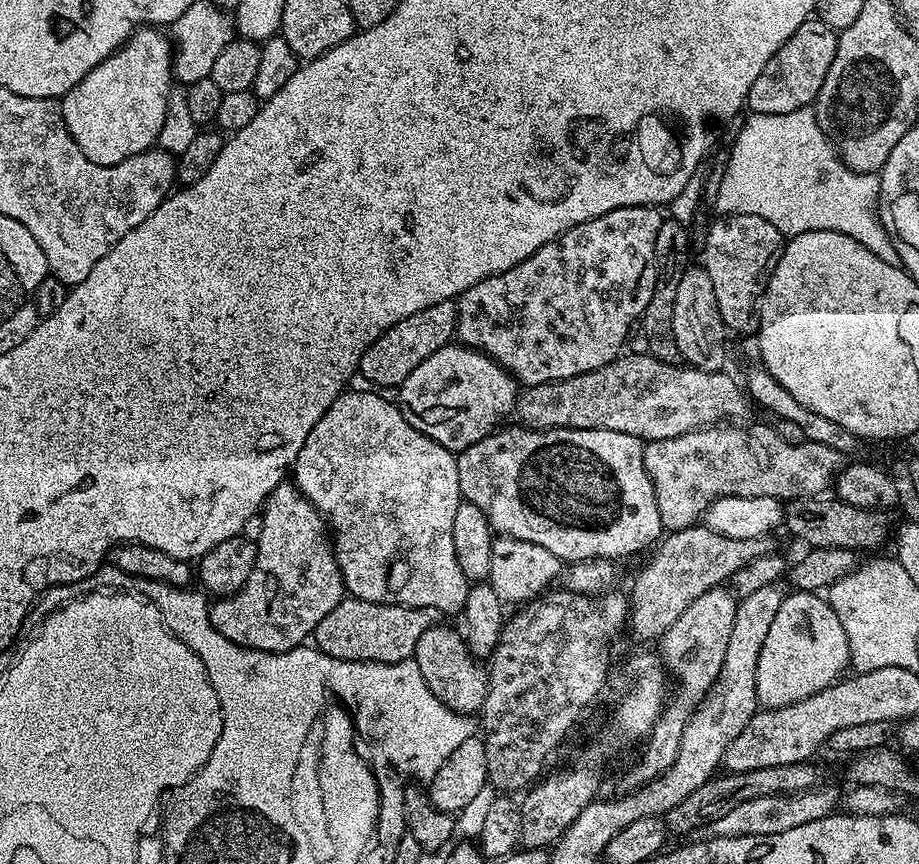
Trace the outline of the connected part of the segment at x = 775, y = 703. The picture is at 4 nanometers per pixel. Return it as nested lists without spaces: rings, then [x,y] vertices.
[[[793,591],[785,595],[774,615],[767,633],[766,642],[762,645],[762,652],[758,655],[757,664],[757,698],[759,707],[782,708],[804,698],[818,694],[823,688],[835,684],[849,671],[852,655],[846,638],[846,630],[842,630],[842,622],[838,622],[838,614],[834,614],[823,595],[814,592]]]

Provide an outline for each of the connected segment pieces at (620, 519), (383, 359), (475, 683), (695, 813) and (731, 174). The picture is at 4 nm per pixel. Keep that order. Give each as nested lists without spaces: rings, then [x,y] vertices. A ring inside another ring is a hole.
[[[508,427],[492,432],[482,442],[474,442],[456,457],[460,495],[486,514],[493,533],[537,543],[561,562],[616,562],[619,556],[651,549],[661,539],[658,502],[644,461],[645,441],[618,434],[618,430]]]
[[[456,300],[438,302],[438,306],[410,314],[410,318],[402,318],[402,322],[383,332],[362,354],[358,371],[380,388],[396,388],[419,364],[426,362],[430,354],[453,343],[455,335]]]
[[[430,627],[426,630],[426,634],[422,634],[422,638],[418,638],[414,657],[418,668],[434,696],[450,711],[461,714],[479,713],[483,709],[484,699],[487,696],[489,673],[485,665],[470,654],[466,642],[455,627],[440,627]]]
[[[803,760],[790,766],[762,766],[762,770],[746,770],[745,772],[725,771],[716,774],[690,798],[682,798],[674,810],[670,810],[666,817],[669,833],[684,836],[687,832],[699,833],[702,826],[714,822],[714,818],[722,818],[722,814],[734,810],[741,802],[747,802],[750,798],[763,798],[765,794],[794,794],[795,792],[805,792],[817,787],[821,783],[820,768],[816,762]]]
[[[811,107],[790,114],[752,114],[740,128],[720,185],[716,208],[721,217],[754,214],[766,218],[786,238],[814,230],[830,230],[862,242],[882,262],[899,264],[896,247],[880,224],[880,177],[875,172],[855,172],[842,162],[836,147],[818,126]]]

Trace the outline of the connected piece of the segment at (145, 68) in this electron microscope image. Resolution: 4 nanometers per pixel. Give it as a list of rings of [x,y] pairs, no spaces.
[[[141,26],[133,31],[123,46],[112,52],[102,63],[94,66],[78,86],[74,86],[58,103],[60,113],[66,124],[66,130],[74,142],[78,142],[78,150],[90,158],[98,166],[114,166],[134,154],[147,152],[159,141],[162,122],[166,122],[166,106],[168,91],[174,86],[172,74],[172,53],[174,44],[167,35],[164,36],[159,27]]]

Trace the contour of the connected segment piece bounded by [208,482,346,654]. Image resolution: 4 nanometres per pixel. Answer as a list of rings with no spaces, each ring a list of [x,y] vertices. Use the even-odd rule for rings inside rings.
[[[282,483],[268,495],[259,520],[260,536],[255,537],[256,561],[250,570],[250,578],[246,578],[244,585],[233,596],[217,599],[208,613],[214,630],[218,630],[222,638],[230,638],[230,642],[239,648],[257,648],[266,654],[282,654],[291,648],[301,647],[307,641],[304,639],[315,633],[318,622],[322,622],[334,606],[346,599],[346,589],[330,539],[330,529],[320,511],[301,494],[295,483]]]

